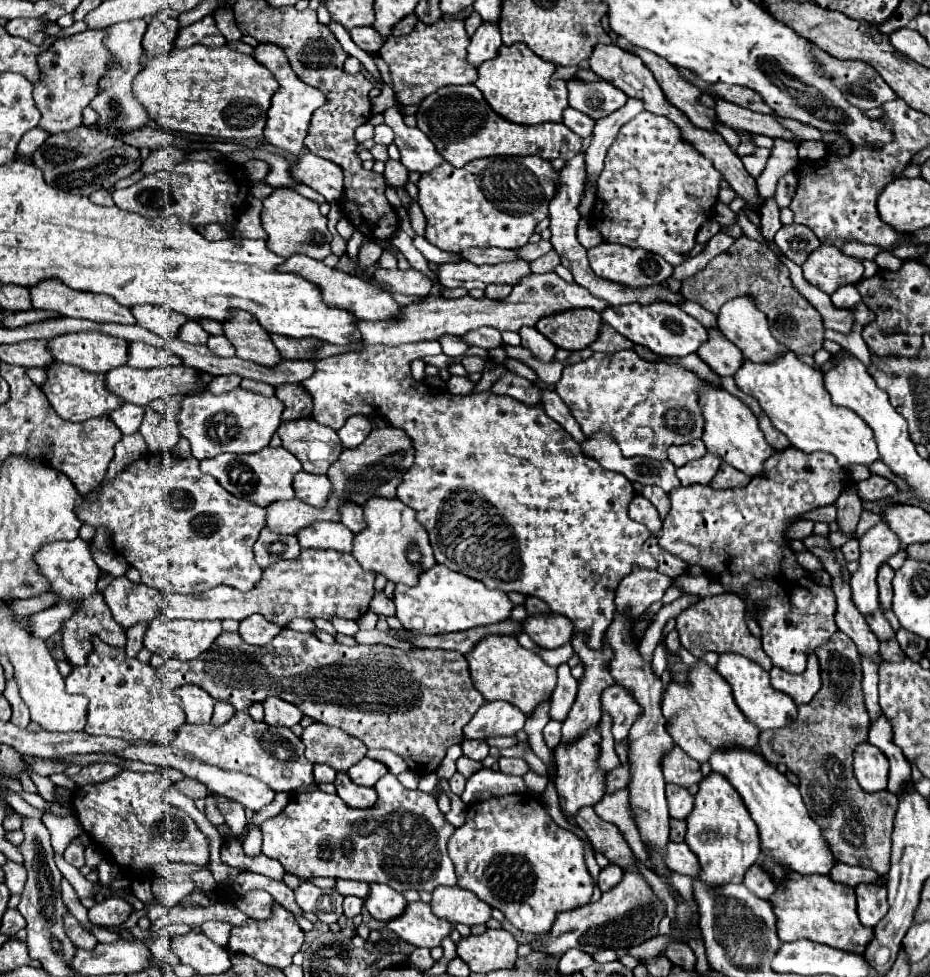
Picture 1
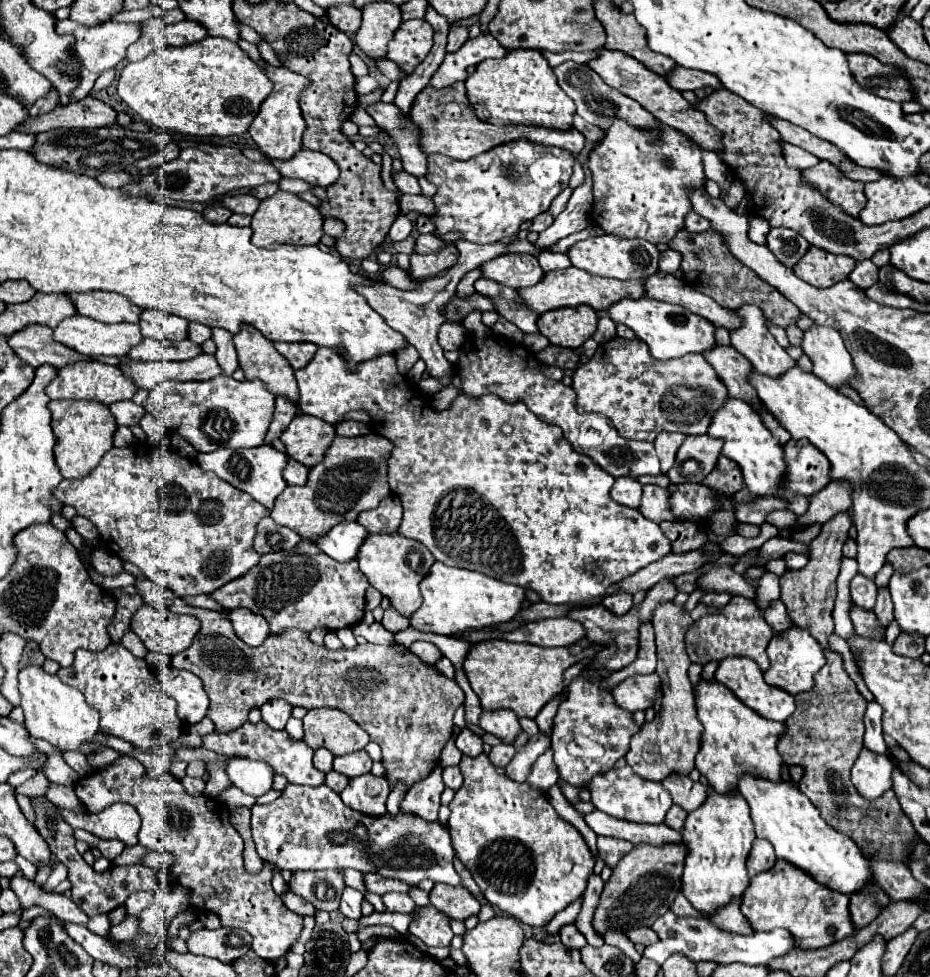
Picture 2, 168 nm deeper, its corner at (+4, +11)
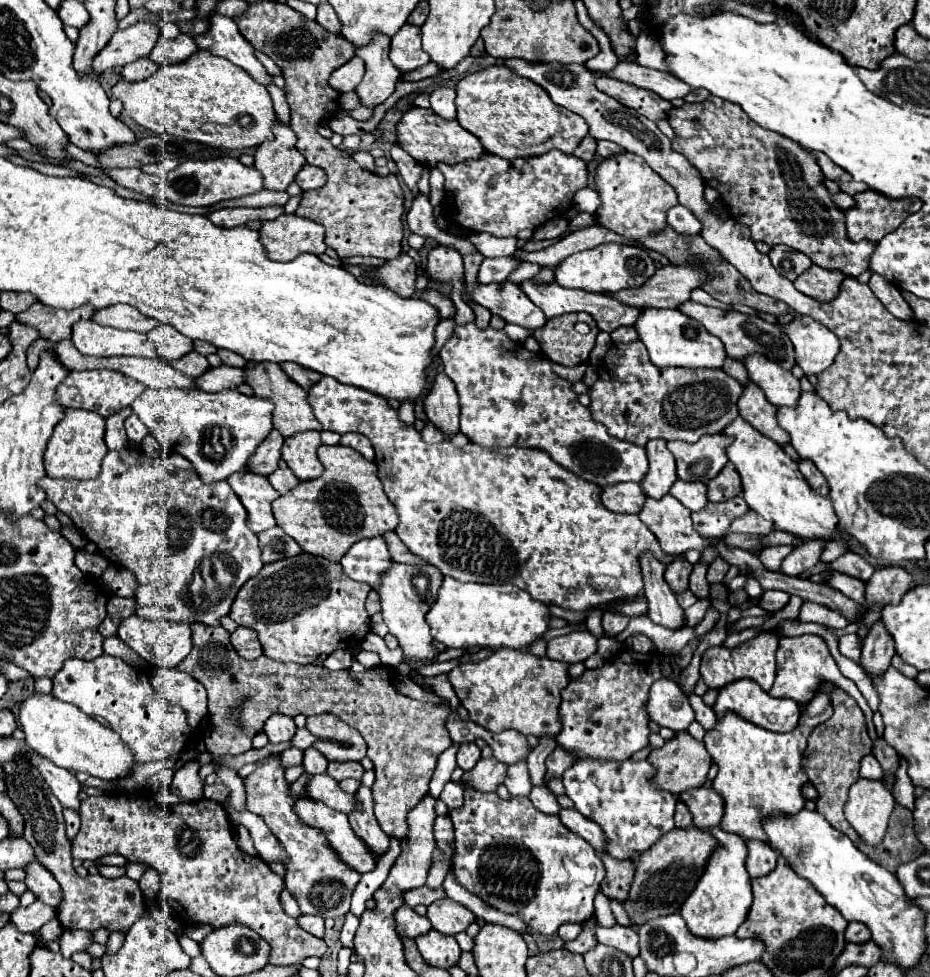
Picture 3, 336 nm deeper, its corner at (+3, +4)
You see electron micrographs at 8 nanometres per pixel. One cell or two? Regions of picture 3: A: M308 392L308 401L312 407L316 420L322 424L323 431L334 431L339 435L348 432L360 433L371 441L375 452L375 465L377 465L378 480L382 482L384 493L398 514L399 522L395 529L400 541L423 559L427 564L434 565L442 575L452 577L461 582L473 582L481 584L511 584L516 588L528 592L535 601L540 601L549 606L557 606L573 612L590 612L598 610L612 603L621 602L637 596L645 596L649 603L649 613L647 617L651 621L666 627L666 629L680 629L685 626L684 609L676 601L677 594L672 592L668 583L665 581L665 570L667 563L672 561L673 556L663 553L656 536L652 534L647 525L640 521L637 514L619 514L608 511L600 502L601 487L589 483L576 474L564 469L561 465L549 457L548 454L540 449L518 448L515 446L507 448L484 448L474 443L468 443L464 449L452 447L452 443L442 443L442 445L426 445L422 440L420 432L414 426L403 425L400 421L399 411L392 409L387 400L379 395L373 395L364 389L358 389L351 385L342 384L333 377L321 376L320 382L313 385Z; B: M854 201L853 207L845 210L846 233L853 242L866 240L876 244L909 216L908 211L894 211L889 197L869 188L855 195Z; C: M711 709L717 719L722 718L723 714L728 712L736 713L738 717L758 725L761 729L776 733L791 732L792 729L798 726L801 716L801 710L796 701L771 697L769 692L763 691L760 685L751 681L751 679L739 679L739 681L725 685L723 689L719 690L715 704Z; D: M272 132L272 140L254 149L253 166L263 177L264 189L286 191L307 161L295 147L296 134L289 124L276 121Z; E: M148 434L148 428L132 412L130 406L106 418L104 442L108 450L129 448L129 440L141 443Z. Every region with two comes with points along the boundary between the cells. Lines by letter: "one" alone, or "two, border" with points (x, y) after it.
A: two, border (666, 564), (652, 551), (643, 551), (638, 556), (642, 578), (642, 594)
B: one
C: one
D: one
E: two, border (132, 412), (123, 421), (124, 432), (128, 440)

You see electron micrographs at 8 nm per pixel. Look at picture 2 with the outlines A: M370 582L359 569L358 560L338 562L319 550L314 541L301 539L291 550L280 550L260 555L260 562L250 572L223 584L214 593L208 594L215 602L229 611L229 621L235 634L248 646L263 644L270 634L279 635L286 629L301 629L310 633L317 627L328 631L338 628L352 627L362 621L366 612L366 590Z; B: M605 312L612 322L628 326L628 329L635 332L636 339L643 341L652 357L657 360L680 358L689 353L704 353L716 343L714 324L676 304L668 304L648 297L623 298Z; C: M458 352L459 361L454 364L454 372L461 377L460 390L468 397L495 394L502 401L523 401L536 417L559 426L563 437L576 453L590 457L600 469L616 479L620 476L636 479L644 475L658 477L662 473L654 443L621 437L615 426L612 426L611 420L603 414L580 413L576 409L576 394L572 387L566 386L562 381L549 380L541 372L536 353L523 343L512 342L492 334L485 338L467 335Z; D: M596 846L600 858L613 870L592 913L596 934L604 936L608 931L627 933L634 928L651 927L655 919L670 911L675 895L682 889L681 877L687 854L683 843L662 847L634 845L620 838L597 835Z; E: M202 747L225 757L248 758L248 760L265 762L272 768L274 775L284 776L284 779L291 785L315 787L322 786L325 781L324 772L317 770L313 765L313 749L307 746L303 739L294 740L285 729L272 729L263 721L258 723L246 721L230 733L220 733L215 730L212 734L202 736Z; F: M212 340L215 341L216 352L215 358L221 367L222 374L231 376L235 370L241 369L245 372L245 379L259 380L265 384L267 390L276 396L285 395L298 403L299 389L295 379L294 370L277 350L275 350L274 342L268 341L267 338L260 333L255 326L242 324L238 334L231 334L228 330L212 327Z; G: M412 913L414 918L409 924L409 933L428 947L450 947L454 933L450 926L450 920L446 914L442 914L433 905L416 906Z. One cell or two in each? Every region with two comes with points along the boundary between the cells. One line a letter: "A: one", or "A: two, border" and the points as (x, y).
A: two, border (229, 611), (235, 607), (251, 609), (267, 622), (270, 633)
B: one
C: one
D: two, border (634, 845), (623, 857), (613, 869)
E: one
F: two, border (234, 335), (231, 339), (240, 366)
G: one

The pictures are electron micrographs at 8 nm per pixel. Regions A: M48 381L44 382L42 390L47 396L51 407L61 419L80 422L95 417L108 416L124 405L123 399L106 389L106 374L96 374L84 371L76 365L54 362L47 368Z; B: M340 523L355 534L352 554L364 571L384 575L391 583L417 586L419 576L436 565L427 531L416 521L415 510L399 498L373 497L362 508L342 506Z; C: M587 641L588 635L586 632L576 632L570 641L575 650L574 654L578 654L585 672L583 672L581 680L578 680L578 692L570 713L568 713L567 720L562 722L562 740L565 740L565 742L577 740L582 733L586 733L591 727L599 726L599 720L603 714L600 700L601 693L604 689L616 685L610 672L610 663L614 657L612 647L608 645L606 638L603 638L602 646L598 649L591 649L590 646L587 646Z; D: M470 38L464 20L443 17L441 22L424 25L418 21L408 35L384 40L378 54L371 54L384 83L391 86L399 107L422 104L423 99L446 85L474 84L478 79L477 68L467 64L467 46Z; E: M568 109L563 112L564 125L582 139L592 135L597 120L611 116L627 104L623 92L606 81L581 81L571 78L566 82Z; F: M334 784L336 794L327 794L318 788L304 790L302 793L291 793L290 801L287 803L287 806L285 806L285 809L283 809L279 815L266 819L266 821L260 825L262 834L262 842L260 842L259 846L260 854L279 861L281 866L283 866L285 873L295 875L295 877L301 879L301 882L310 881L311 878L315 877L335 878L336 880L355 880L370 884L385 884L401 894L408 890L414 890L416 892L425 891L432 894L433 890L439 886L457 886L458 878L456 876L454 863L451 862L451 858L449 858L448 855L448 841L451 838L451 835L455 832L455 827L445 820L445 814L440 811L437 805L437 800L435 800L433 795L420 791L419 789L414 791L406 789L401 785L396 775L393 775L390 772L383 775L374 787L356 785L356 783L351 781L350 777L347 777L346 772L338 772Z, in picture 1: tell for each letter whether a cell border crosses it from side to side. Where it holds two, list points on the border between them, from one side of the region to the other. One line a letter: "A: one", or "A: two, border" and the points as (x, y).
A: one
B: two, border (362, 507), (366, 527), (355, 534)
C: one
D: two, border (378, 53), (388, 66), (392, 79), (391, 84), (394, 89)
E: two, border (568, 106), (586, 114), (595, 121)
F: two, border (374, 787), (377, 793), (377, 802), (368, 808), (348, 806), (335, 794)

